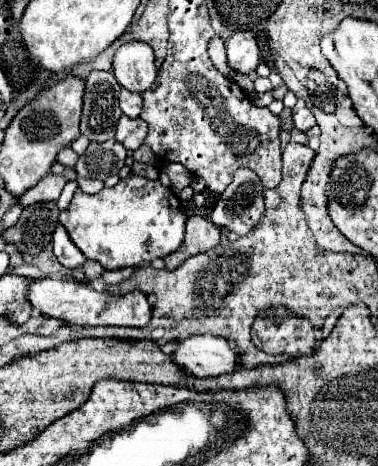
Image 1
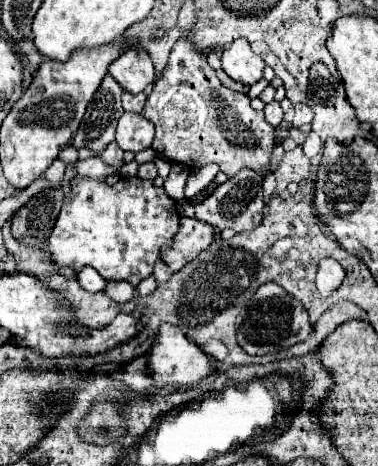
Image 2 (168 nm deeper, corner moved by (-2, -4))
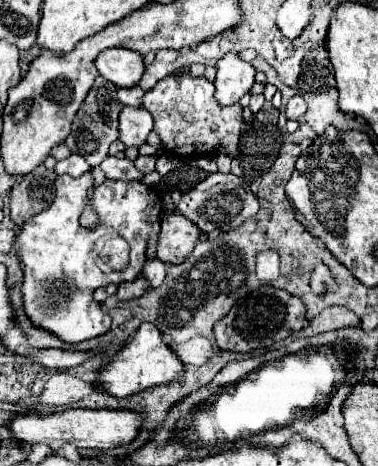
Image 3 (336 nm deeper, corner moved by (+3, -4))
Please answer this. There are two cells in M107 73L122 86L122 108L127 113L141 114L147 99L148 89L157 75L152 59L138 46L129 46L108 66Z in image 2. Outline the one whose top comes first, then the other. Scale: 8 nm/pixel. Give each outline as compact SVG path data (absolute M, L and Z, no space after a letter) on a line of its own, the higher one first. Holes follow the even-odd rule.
M131 45L110 63L107 73L116 79L123 91L128 91L132 95L148 92L157 80L148 53L141 47Z
M123 91L121 97L122 108L124 108L124 111L127 113L141 114L147 99L147 94L148 92L143 92L138 95L132 95L132 93L128 93L128 91Z

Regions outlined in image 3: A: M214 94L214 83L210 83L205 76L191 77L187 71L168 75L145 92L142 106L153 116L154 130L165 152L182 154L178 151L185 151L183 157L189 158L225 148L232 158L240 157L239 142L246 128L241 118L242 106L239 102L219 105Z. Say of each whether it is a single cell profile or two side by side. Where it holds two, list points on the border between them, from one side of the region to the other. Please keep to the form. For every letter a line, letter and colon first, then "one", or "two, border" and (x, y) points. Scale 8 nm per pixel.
A: one

